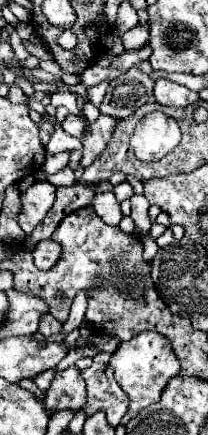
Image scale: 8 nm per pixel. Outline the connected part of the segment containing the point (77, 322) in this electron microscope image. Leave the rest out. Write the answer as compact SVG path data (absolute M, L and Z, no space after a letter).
M78 292L76 298L74 298L74 304L70 308L70 316L68 320L62 324L62 332L60 334L52 334L52 336L42 336L40 332L34 334L34 338L38 342L64 342L64 338L74 330L74 328L80 328L82 322L84 322L84 312L86 312L86 292Z

